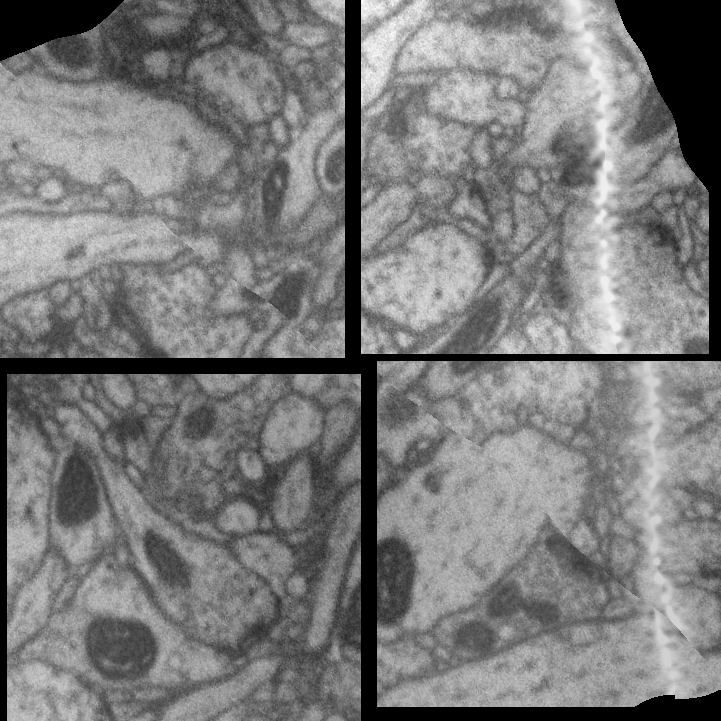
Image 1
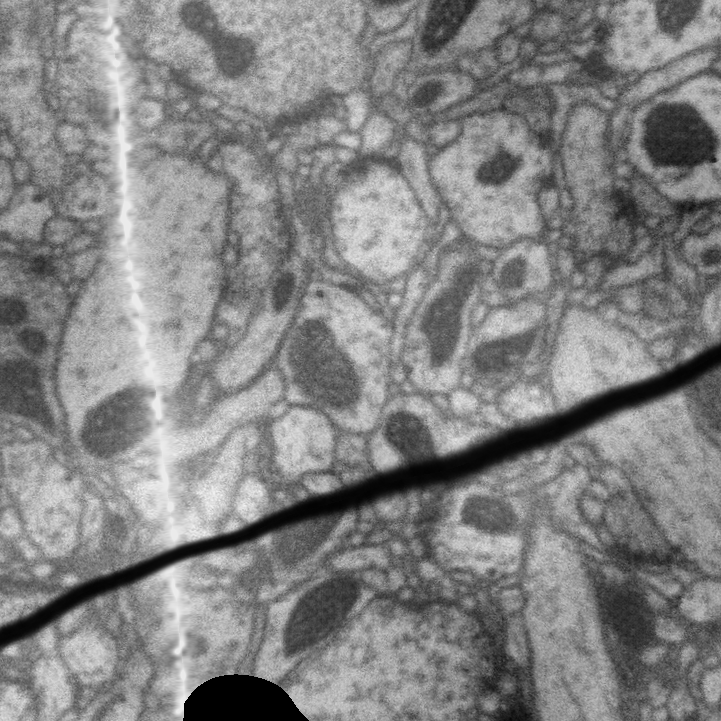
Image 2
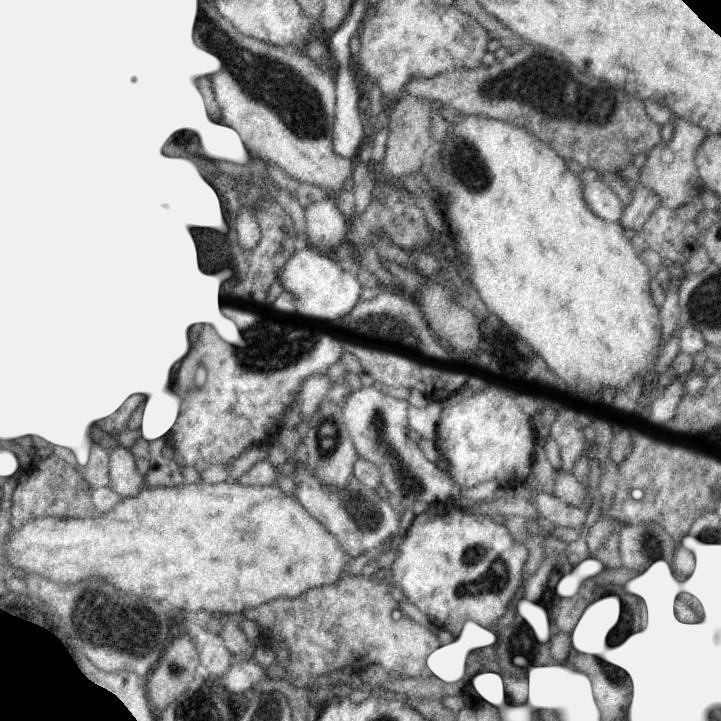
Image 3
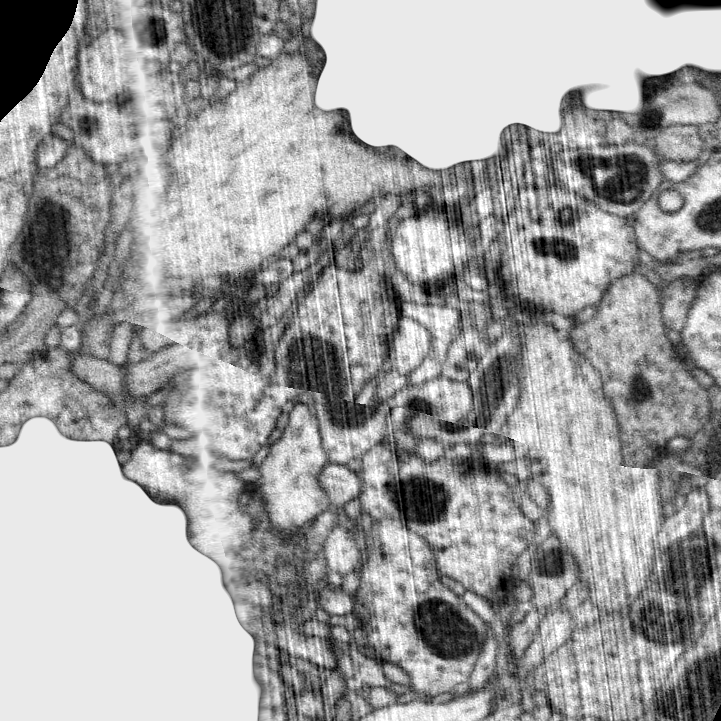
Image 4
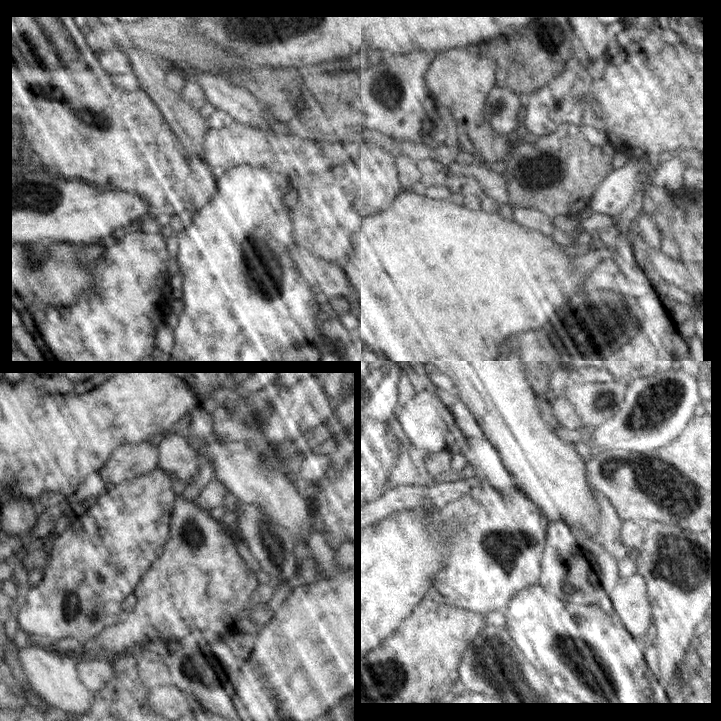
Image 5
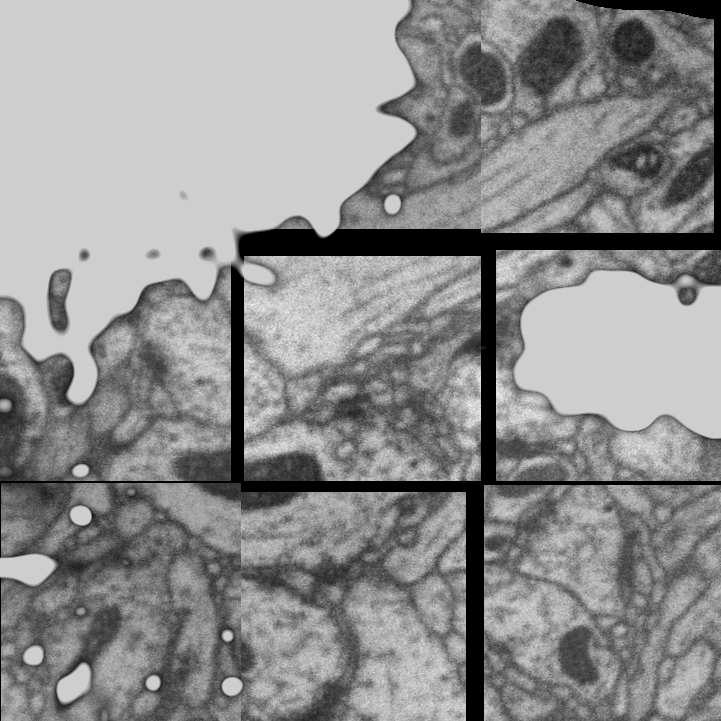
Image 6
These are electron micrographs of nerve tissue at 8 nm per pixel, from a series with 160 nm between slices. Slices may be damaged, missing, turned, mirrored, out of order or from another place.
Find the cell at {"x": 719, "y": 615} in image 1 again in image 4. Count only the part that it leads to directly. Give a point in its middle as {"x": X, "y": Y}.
{"x": 109, "y": 69}

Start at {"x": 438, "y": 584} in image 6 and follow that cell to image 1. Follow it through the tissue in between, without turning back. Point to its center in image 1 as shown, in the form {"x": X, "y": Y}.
{"x": 118, "y": 389}

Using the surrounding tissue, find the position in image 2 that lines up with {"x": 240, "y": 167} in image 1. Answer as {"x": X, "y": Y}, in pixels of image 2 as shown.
{"x": 568, "y": 356}

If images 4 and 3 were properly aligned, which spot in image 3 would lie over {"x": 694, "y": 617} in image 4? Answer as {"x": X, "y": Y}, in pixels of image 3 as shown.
{"x": 99, "y": 626}

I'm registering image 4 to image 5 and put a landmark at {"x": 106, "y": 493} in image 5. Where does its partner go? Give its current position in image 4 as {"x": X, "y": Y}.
{"x": 357, "y": 564}

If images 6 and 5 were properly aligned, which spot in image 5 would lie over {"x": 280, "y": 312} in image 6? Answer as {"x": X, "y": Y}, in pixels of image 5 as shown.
{"x": 409, "y": 264}

